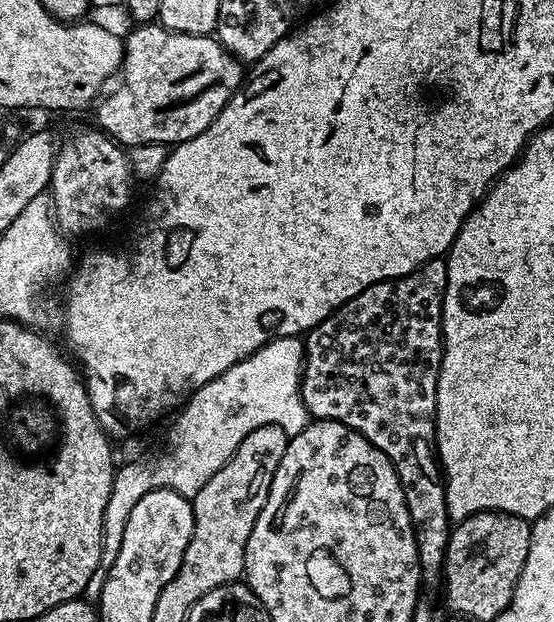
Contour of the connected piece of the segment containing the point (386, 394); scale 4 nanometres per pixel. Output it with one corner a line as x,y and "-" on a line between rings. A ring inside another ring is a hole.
443,259
427,260
418,270
414,270
402,278
383,280
366,290
362,290
362,294
358,294
353,300
346,302
338,311
333,312
331,316
327,316
317,328
307,333
304,340
304,359
302,361
302,375
300,378
300,397
306,406
309,417
318,420
333,420
354,429
355,432
361,432
375,448
382,450
382,454
386,454
386,458
390,458
390,462
398,474
400,485
404,491
406,510
410,510
410,522
412,523
412,529
416,535
416,545
418,546
420,579
425,589
439,589
441,587
444,578
444,559
448,549
448,538
452,535
454,524
454,521
448,517
442,469
436,455
436,391
438,390
438,378
440,377
440,359
444,357
440,313
444,303
447,269
447,263

